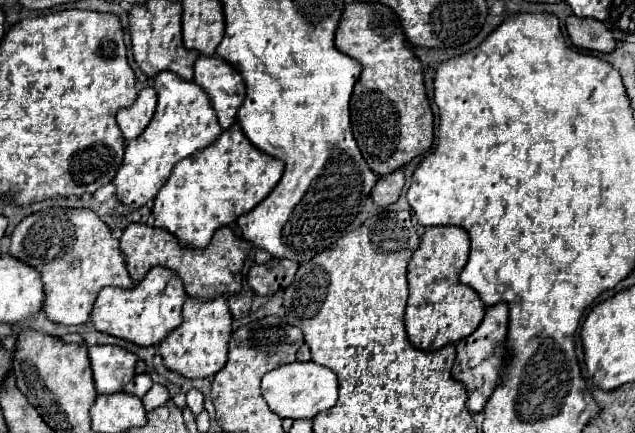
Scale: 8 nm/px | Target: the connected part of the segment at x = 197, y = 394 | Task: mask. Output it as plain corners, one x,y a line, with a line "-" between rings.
190,390
188,392
188,408
190,408
190,412
194,414
194,416
198,416
200,412
202,412
202,392
200,390

